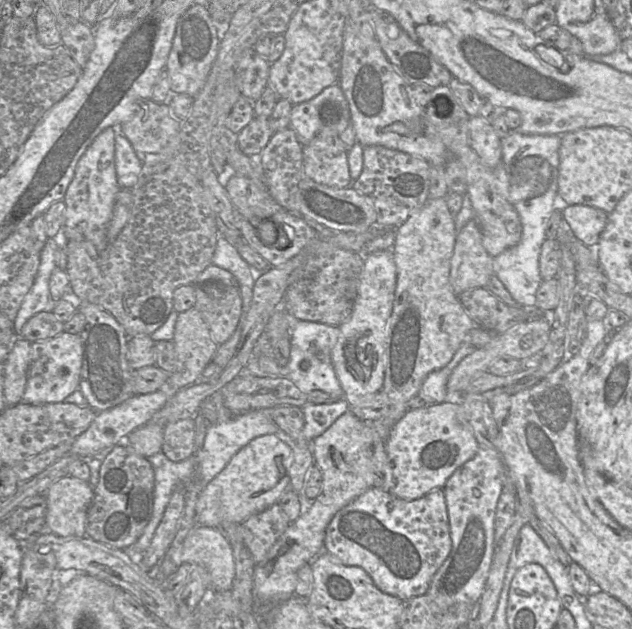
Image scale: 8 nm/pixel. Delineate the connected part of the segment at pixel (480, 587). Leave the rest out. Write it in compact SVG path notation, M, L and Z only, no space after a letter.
M479 446L477 453L447 479L443 492L452 548L431 579L428 591L437 604L474 604L485 589L495 553L494 522L499 496L504 488L505 466L497 450Z

